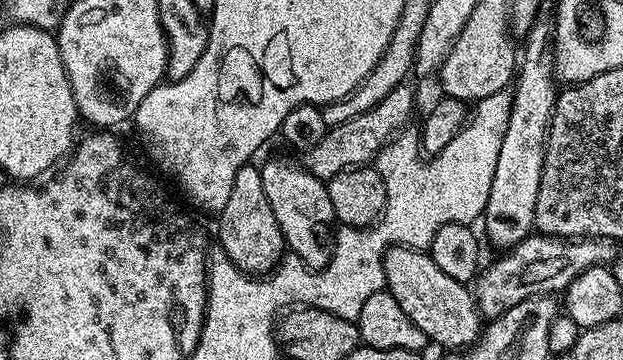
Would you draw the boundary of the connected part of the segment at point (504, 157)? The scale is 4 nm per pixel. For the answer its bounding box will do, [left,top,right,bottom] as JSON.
[481,20,557,251]

